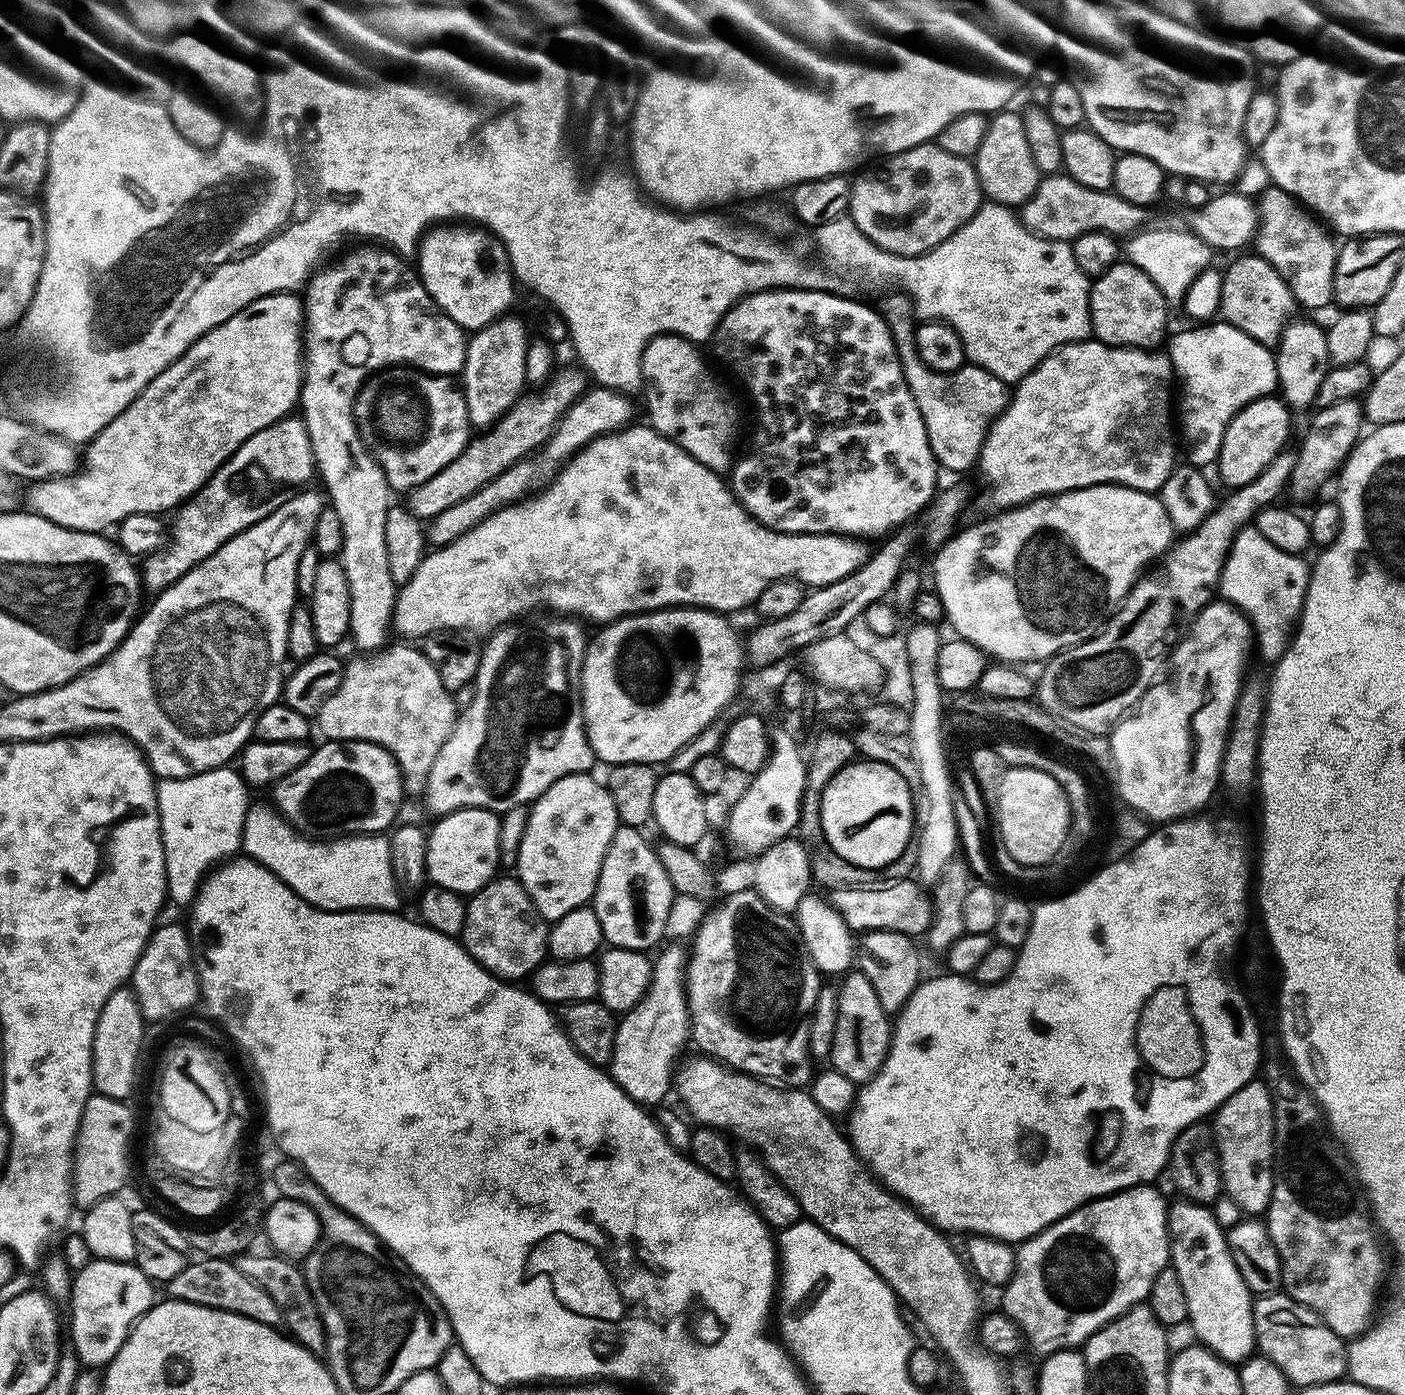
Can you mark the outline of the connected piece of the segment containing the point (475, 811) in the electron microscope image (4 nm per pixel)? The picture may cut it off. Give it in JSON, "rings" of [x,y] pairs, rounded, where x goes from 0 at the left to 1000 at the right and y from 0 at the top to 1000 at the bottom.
{"rings":[[[327,579],[325,582],[314,584],[311,588],[313,589],[305,596],[305,611],[302,616],[304,630],[310,636],[323,638],[328,641],[335,641],[341,637],[345,637],[354,627],[353,622],[357,622],[354,604],[356,585],[346,579]]]}

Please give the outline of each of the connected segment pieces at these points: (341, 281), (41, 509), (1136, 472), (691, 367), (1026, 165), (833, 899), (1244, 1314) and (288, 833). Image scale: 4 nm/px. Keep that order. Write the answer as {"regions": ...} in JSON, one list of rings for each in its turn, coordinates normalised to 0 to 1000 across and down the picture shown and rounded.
{"regions":[[[[256,176],[254,181],[251,181],[246,186],[241,187],[237,192],[233,192],[231,195],[230,194],[226,194],[218,204],[218,210],[219,209],[219,215],[218,212],[218,272],[214,280],[212,290],[214,293],[216,292],[215,300],[219,305],[219,313],[222,315],[222,323],[224,326],[224,338],[226,339],[227,343],[228,341],[233,348],[232,356],[235,359],[235,363],[241,368],[241,371],[243,371],[245,391],[241,396],[241,401],[246,409],[246,414],[249,420],[249,437],[251,438],[249,440],[249,446],[251,447],[249,459],[251,459],[256,464],[256,466],[262,469],[268,467],[277,461],[276,450],[278,453],[278,451],[280,449],[279,439],[282,437],[283,419],[279,416],[278,406],[275,400],[275,368],[278,363],[278,359],[276,359],[276,355],[278,355],[276,343],[273,342],[273,337],[270,330],[263,323],[263,319],[260,318],[260,313],[253,303],[253,284],[256,283],[256,279],[259,277],[263,271],[267,270],[274,265],[281,265],[283,262],[290,262],[293,265],[298,265],[312,270],[322,270],[322,268],[330,267],[332,254],[333,253],[334,242],[332,240],[331,236],[327,235],[326,231],[323,231],[323,228],[320,228],[317,224],[313,223],[313,220],[311,219],[309,214],[303,208],[302,203],[300,202],[297,193],[295,191],[290,192],[288,189],[290,189],[288,184],[278,179],[274,179],[270,176]]],[[[184,216],[178,216],[178,219],[175,219],[169,225],[167,225],[161,231],[158,231],[155,234],[149,237],[146,241],[142,241],[135,249],[127,256],[125,259],[118,265],[115,265],[115,268],[112,268],[112,271],[110,271],[105,277],[100,280],[100,283],[91,290],[90,294],[87,294],[70,310],[65,313],[63,321],[63,331],[59,332],[58,335],[60,338],[56,338],[55,340],[47,341],[39,341],[37,343],[30,344],[22,348],[23,350],[20,353],[19,363],[26,369],[33,371],[34,373],[38,374],[45,378],[53,379],[54,381],[67,381],[69,383],[76,381],[77,378],[85,376],[90,371],[99,368],[117,368],[119,364],[125,365],[126,363],[131,361],[135,357],[137,356],[142,351],[148,346],[150,341],[159,333],[167,323],[172,320],[174,317],[177,315],[181,311],[184,311],[184,308],[186,308],[189,305],[192,305],[195,303],[201,301],[201,297],[201,285],[198,287],[199,281],[199,274],[205,272],[208,270],[208,265],[205,265],[204,262],[201,262],[202,268],[198,268],[198,274],[196,274],[196,257],[189,258],[189,262],[186,262],[186,257],[185,257],[185,248],[184,248]]],[[[779,242],[767,244],[756,247],[728,270],[698,320],[696,336],[706,349],[707,365],[725,364],[740,356],[751,356],[752,353],[779,347],[799,347],[811,353],[825,353],[838,333],[838,310],[834,308],[836,266],[832,253],[826,252],[798,249]]],[[[475,239],[467,241],[460,247],[456,269],[464,278],[461,282],[461,303],[470,312],[488,323],[490,327],[514,341],[522,331],[522,292],[496,249],[487,242]]],[[[712,79],[704,85],[702,99],[699,99],[699,105],[695,108],[693,117],[698,138],[705,146],[727,148],[737,139],[742,125],[736,116],[736,110],[733,110],[728,82],[725,80],[717,80],[720,79]]],[[[651,630],[636,631],[626,634],[627,637],[625,637],[626,635],[592,637],[591,641],[589,640],[588,644],[609,670],[638,667],[652,672],[660,667],[663,662],[664,646],[661,640]]],[[[854,862],[833,864],[831,870],[831,887],[833,890],[833,908],[838,913],[841,925],[844,925],[846,937],[845,948],[848,949],[851,958],[856,966],[865,969],[869,975],[880,979],[892,971],[894,966],[894,951],[893,951],[893,928],[884,916],[881,908],[874,895],[874,887],[872,881],[866,876],[862,865]]],[[[180,576],[175,584],[172,608],[224,651],[233,654],[278,654],[285,650],[285,634],[279,623],[276,603],[277,600],[273,598],[245,599],[231,602],[220,601],[209,594],[196,578]]]]}

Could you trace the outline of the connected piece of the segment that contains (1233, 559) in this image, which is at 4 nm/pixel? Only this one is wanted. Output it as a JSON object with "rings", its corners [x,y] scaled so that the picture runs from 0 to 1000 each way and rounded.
{"rings":[[[886,377],[880,382],[871,401],[867,424],[888,445],[898,472],[903,475],[910,473],[917,465],[928,436],[932,412],[932,402],[928,401],[927,398],[916,396],[907,391],[893,377]]]}

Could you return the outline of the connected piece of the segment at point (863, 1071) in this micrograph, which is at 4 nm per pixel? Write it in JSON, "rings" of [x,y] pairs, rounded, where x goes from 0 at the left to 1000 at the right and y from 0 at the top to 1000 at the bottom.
{"rings":[[[612,695],[604,696],[599,703],[601,703],[596,705],[595,713],[595,738],[591,755],[591,765],[602,770],[602,773],[617,776],[623,771],[632,758],[636,735],[633,726],[629,725],[625,717],[622,707]]]}

